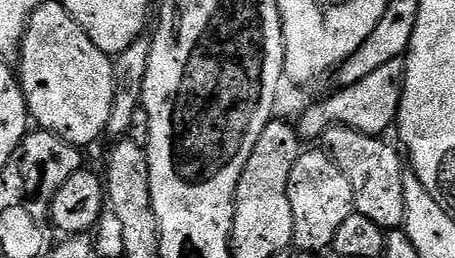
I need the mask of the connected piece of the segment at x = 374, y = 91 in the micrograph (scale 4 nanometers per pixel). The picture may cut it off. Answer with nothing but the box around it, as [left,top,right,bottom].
[297,59,407,140]

